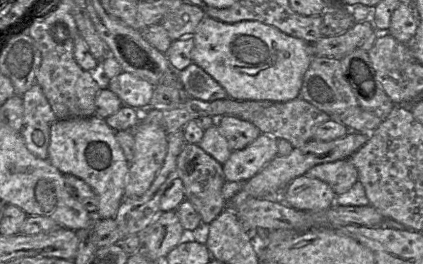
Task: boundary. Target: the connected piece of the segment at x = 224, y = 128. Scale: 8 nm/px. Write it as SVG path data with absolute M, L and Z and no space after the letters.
M222 116L215 120L215 124L232 151L245 148L261 134L251 122L234 116Z

